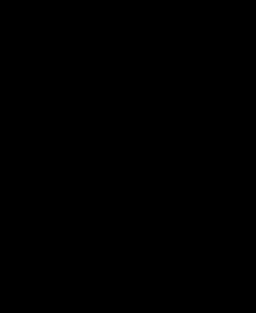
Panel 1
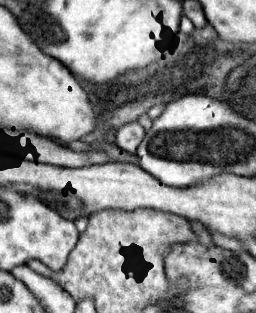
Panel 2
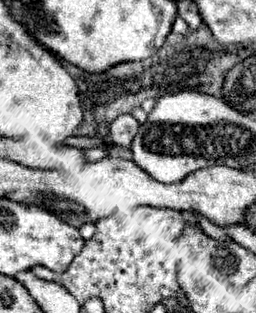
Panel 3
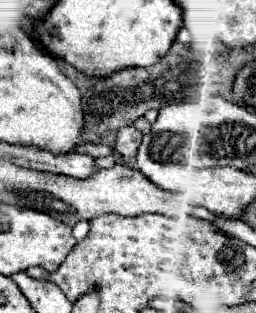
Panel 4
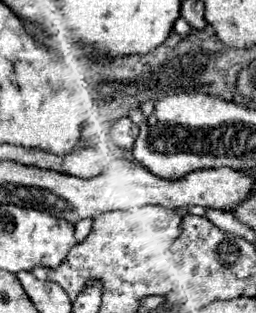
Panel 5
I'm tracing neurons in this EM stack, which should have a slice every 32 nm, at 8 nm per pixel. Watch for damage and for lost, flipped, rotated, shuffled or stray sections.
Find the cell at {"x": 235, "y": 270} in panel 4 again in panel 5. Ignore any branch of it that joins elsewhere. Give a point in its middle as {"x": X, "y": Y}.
{"x": 206, "y": 265}

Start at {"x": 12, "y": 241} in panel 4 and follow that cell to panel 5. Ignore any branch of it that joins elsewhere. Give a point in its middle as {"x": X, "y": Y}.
{"x": 10, "y": 239}

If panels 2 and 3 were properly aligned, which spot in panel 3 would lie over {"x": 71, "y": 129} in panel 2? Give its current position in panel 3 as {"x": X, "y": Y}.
{"x": 61, "y": 125}

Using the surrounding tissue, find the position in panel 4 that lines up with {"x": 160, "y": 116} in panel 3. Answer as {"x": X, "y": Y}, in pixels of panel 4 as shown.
{"x": 165, "y": 125}

